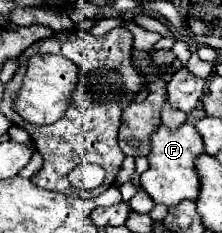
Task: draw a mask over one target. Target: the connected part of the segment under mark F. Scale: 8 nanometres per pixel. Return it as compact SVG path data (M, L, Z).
M184 122L178 128L168 128L164 124L150 138L150 154L148 162L150 168L140 176L142 188L150 194L154 202L172 206L180 200L196 200L198 198L198 176L194 170L194 160L204 152L204 142L200 134L190 122Z

